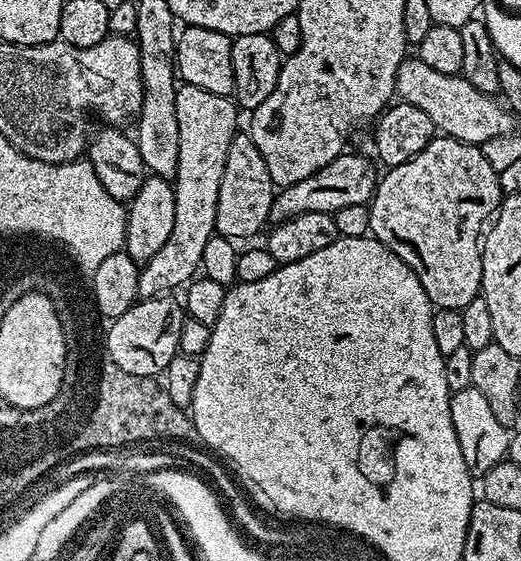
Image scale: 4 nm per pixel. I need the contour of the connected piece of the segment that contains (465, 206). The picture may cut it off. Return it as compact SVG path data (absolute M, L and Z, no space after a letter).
M436 135L425 150L382 173L369 204L370 235L384 242L404 240L419 259L419 281L432 305L461 310L483 291L485 229L505 193L482 147L453 137Z

